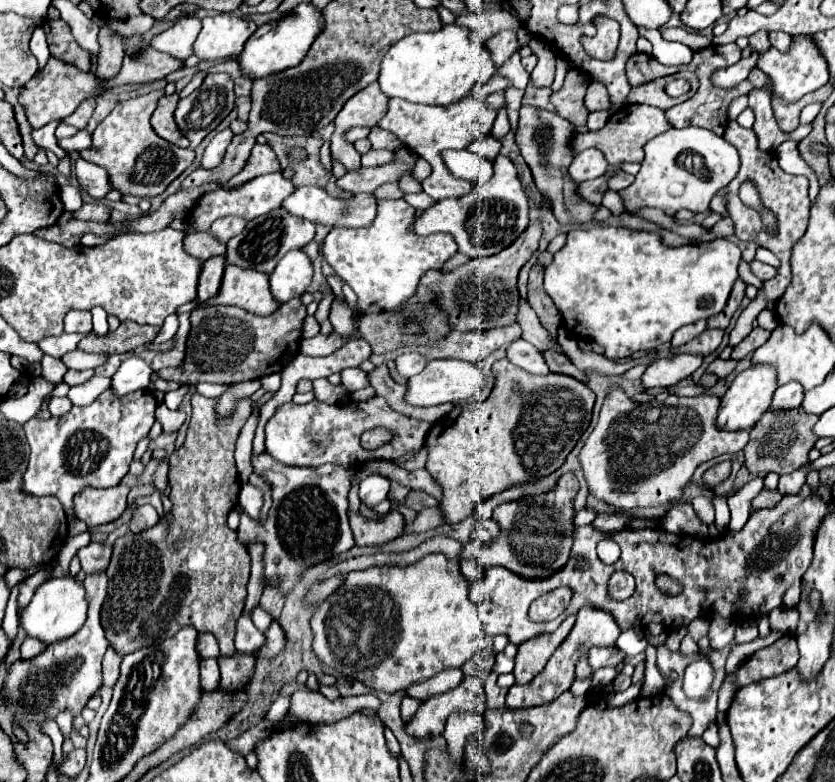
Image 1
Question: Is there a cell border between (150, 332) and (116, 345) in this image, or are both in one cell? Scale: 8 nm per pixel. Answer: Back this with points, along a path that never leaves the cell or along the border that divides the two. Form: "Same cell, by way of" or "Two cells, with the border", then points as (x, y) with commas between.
Same cell, by way of (130, 332), (116, 343)

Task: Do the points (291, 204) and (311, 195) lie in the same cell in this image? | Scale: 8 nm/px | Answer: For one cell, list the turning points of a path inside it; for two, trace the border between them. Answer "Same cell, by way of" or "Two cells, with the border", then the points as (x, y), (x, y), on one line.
Same cell, by way of (306, 202)

